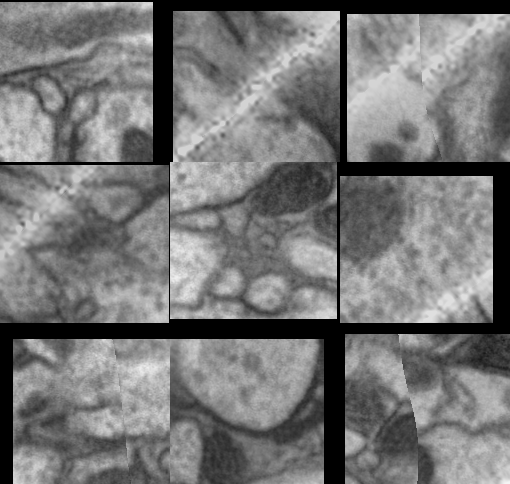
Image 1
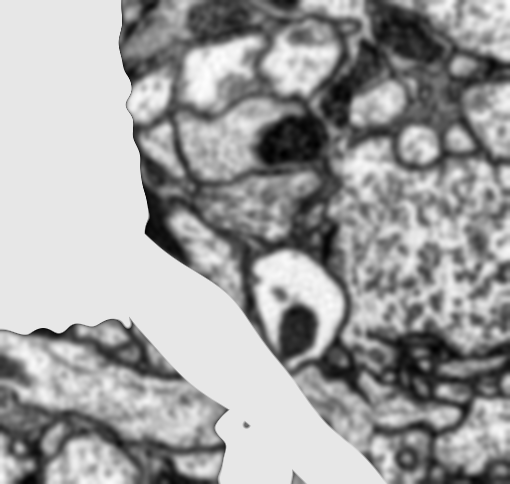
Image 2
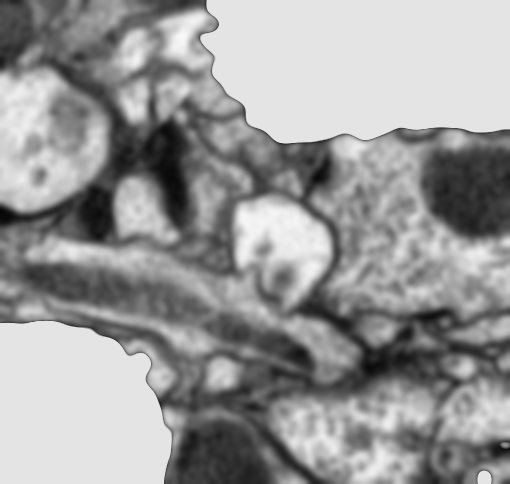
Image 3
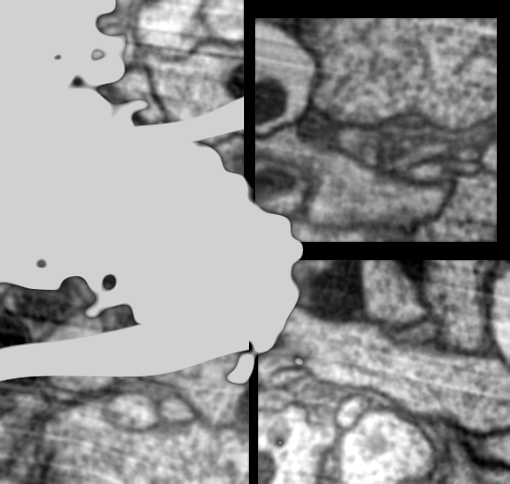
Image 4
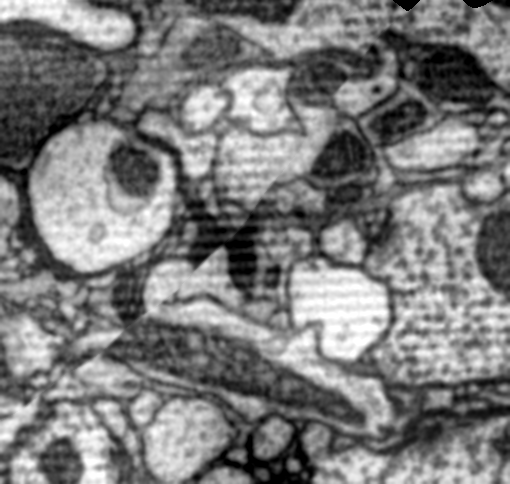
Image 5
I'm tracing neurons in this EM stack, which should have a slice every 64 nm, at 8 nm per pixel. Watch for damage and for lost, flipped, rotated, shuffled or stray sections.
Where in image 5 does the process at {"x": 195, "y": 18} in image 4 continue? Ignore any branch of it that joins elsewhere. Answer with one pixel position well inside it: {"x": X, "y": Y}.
{"x": 259, "y": 94}

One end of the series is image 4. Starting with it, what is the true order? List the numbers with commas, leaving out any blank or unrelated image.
4, 2, 1, 3, 5

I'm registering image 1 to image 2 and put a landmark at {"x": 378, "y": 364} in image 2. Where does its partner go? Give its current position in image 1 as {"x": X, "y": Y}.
{"x": 116, "y": 211}

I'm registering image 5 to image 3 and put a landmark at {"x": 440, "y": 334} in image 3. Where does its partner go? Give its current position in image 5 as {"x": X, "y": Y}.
{"x": 498, "y": 399}

